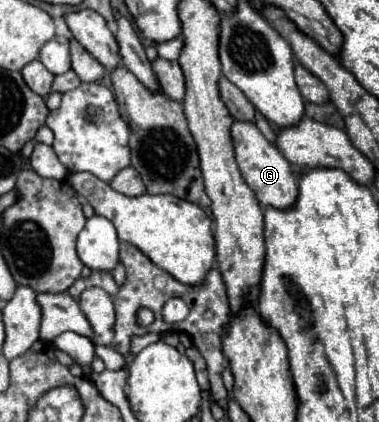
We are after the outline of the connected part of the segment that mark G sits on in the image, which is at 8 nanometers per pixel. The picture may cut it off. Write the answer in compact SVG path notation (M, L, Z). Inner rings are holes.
M234 119L230 133L232 133L238 169L244 177L244 181L248 183L248 187L254 191L258 203L262 207L266 207L266 205L290 207L290 203L294 203L294 173L292 173L290 163L282 157L282 153L250 121Z

